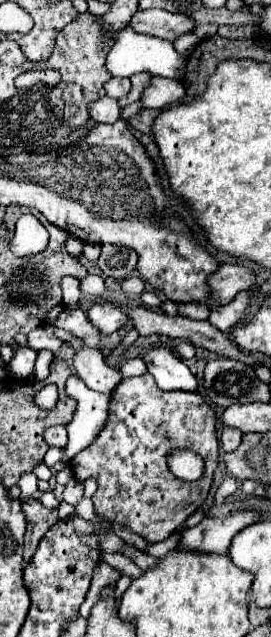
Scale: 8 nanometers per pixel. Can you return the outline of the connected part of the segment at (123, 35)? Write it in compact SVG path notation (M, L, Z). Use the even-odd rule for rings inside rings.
M127 26L118 35L115 46L111 48L111 52L107 56L107 70L113 76L121 76L121 78L129 78L135 72L149 72L155 76L181 80L181 78L185 78L185 58L175 52L175 48L169 40L161 40L161 38L153 38L153 36L141 36L141 34L135 34Z

